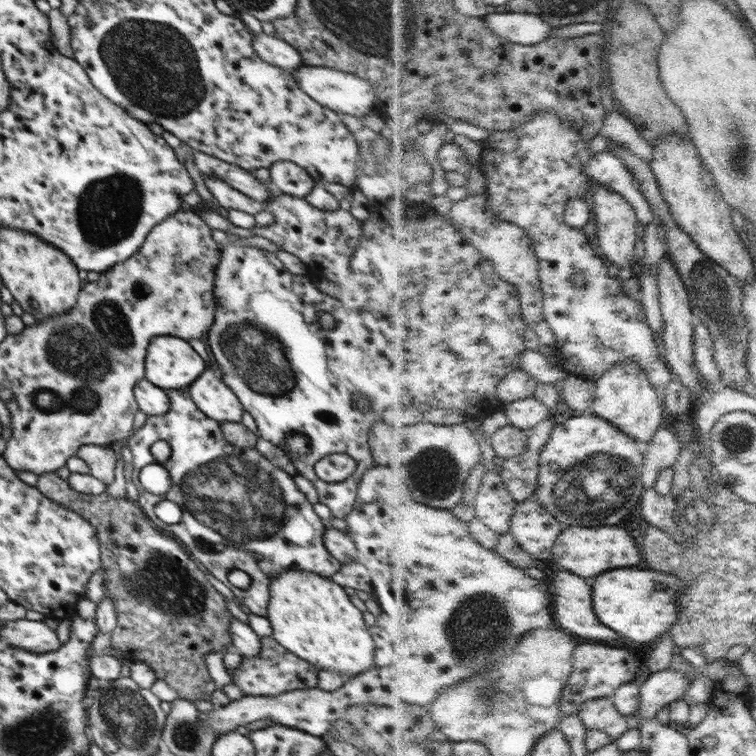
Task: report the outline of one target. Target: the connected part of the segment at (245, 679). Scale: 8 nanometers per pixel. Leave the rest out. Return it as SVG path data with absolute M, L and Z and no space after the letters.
M272 637L261 638L260 643L262 644L259 657L244 657L237 668L227 669L227 673L231 676L231 682L244 694L273 697L283 692L317 687L319 669L316 666L288 652Z

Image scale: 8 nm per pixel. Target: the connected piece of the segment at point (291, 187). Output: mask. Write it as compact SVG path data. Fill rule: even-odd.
M288 160L273 163L269 171L270 180L279 193L305 197L316 185L316 180L308 174L305 168Z

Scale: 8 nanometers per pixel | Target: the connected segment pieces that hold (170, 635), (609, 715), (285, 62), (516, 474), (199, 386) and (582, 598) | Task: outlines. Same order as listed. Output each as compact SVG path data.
M51 472L41 475L37 480L35 486L42 494L45 494L48 498L51 498L54 502L63 505L64 508L70 508L74 512L79 513L83 516L94 528L99 538L101 548L101 567L104 568L104 581L102 581L102 588L104 588L105 595L112 600L117 615L117 626L111 632L111 646L118 649L122 654L122 659L127 662L143 661L144 664L148 665L148 668L155 672L158 679L162 679L169 684L169 686L175 689L179 693L183 700L188 701L202 701L208 698L215 690L216 685L208 673L208 664L205 663L205 657L211 652L218 652L223 650L225 647L232 645L232 638L230 635L230 623L232 615L227 609L226 600L220 595L212 584L206 579L206 572L199 564L194 564L193 558L188 558L188 552L182 550L182 546L170 538L170 536L164 536L162 532L158 532L154 528L154 524L149 520L142 507L135 501L131 501L128 498L116 498L111 497L104 491L102 494L82 494L76 491L68 484L67 479L62 478L57 472Z
M614 698L589 700L580 714L589 729L608 732L614 742L631 733L628 718L618 709Z
M252 31L252 34L256 54L267 63L289 72L293 72L304 65L299 52L291 44L276 36L266 35L266 33Z
M562 410L544 420L536 428L525 429L529 445L524 454L505 458L504 472L500 474L504 484L509 486L511 493L520 503L536 496L539 478L542 474L543 452L552 438L555 428L562 420Z
M212 370L188 386L194 404L216 422L241 422L243 404Z
M559 569L560 572L554 576L555 592L555 615L558 620L558 625L566 632L572 633L574 636L581 640L589 640L594 642L614 642L614 640L620 640L622 636L614 631L610 626L606 626L596 610L594 610L594 594L592 594L592 586L588 584L586 578L578 576L574 572L566 569Z

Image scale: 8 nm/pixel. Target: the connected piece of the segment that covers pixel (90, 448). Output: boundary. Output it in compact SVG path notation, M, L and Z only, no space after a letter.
M84 445L75 454L90 465L90 474L104 484L114 482L114 468L118 463L111 446Z

